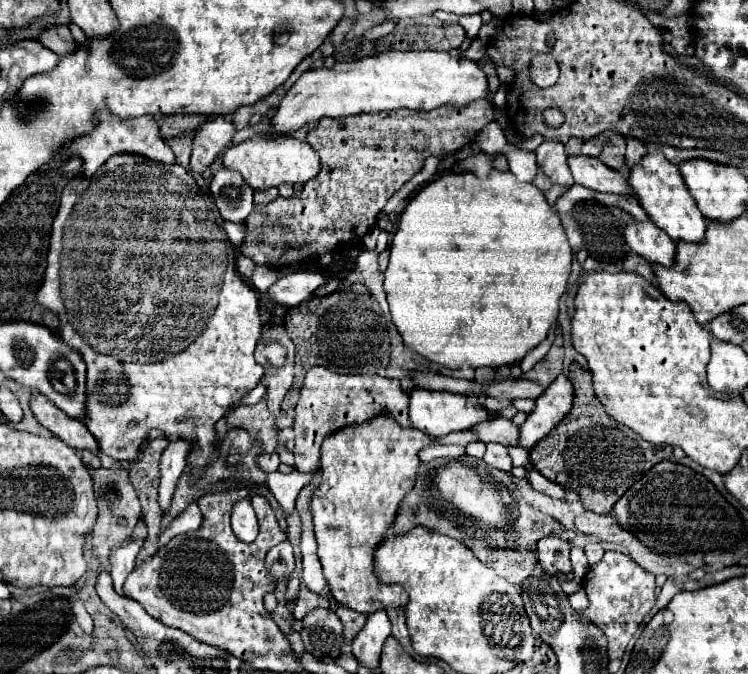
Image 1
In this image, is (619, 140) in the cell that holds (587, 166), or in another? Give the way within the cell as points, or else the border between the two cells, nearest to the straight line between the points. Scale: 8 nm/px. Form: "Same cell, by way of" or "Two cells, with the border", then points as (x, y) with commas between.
Two cells, with the border (582, 154), (589, 157), (596, 157), (597, 159), (600, 159), (605, 165), (607, 165), (607, 167), (619, 171)

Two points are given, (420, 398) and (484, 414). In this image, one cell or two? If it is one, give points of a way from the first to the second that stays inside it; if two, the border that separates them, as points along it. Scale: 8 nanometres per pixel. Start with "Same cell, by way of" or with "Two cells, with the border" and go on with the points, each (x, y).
Same cell, by way of (472, 415)

